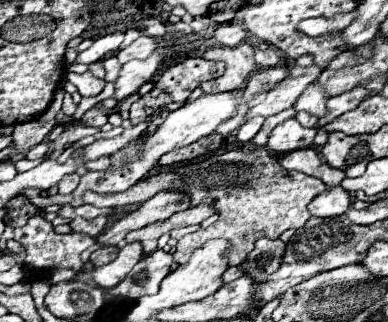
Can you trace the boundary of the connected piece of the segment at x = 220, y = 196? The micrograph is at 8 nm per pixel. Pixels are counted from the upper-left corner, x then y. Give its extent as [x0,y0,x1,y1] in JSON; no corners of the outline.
[82,146,328,266]

